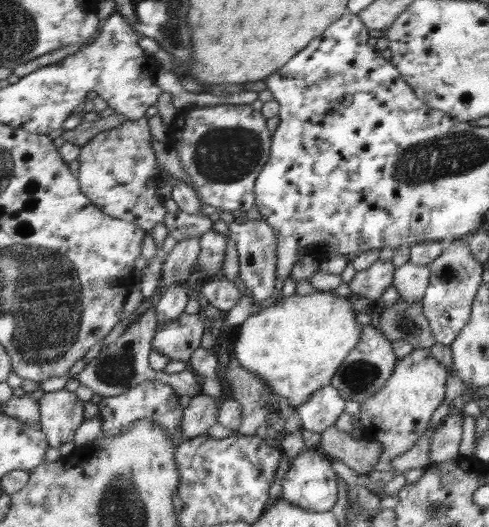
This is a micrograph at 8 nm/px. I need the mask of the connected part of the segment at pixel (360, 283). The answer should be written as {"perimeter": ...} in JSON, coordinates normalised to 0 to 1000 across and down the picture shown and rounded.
{"perimeter":[[[775,491],[751,510],[730,516],[712,537],[720,560],[767,569],[802,543],[810,507],[798,493]]]}

